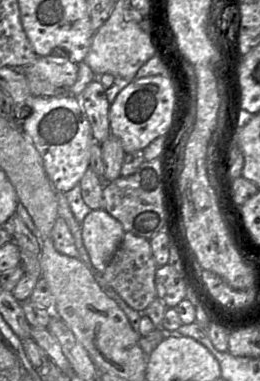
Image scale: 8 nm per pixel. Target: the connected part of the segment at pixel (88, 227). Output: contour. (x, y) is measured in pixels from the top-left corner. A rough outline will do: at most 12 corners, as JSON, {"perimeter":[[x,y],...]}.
{"perimeter":[[105,209],[81,222],[91,261],[103,273],[123,239]]}

